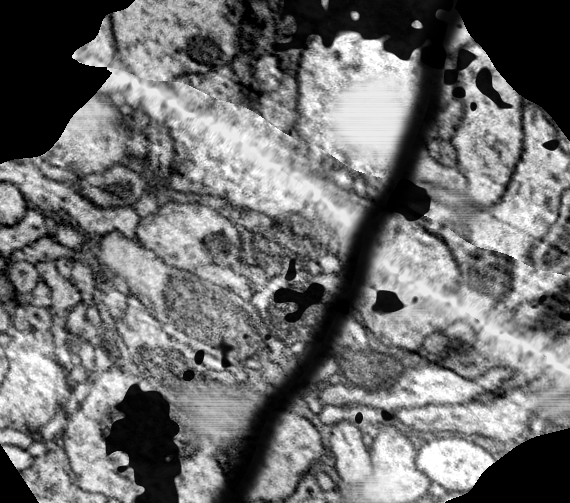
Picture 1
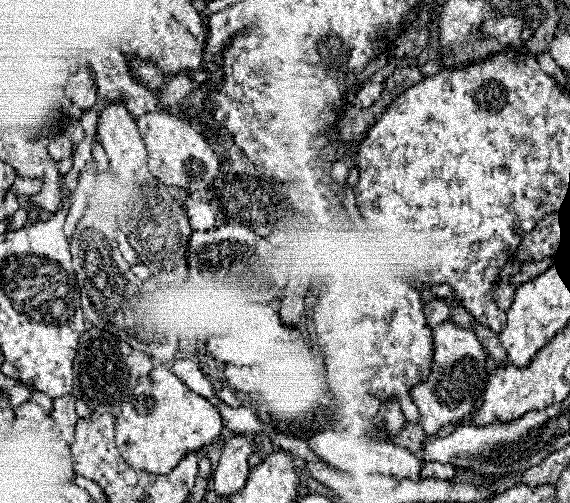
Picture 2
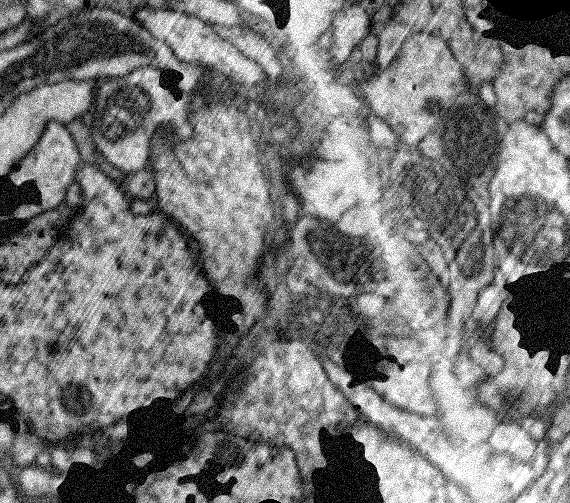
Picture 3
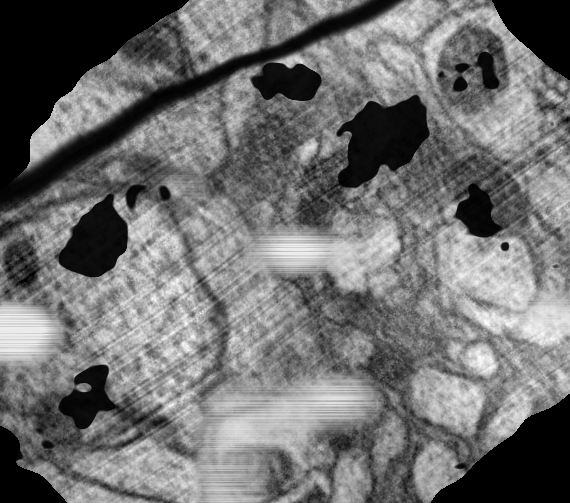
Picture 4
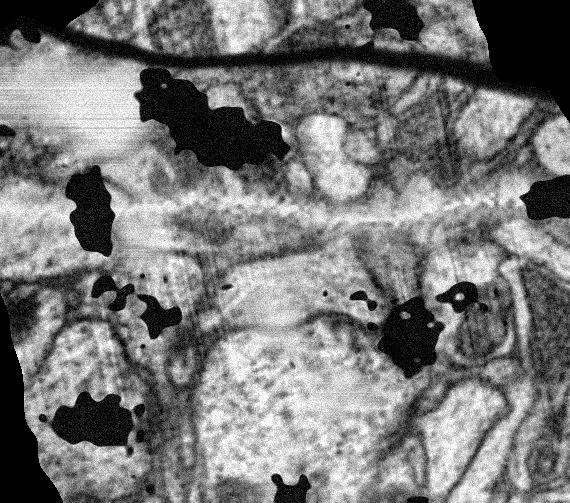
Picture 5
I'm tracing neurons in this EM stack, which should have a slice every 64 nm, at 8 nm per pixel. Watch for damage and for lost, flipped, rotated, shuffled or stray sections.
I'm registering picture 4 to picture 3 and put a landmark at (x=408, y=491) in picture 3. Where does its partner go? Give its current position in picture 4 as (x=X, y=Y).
(x=227, y=12)

